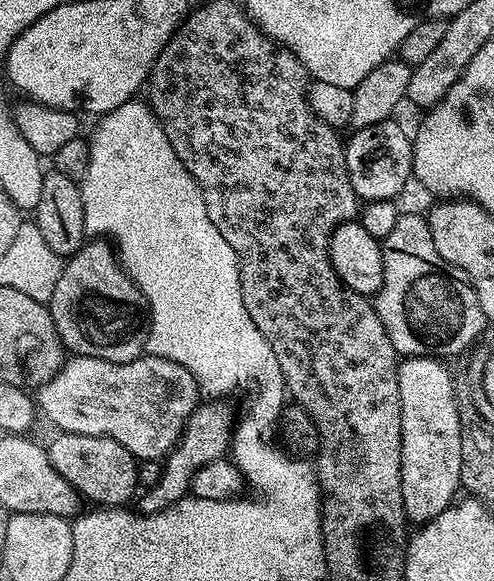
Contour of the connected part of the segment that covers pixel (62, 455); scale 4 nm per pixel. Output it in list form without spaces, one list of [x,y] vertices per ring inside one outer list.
[[[58,433],[55,436],[47,446],[50,461],[57,472],[78,490],[82,499],[105,507],[123,504],[136,495],[139,462],[127,447],[104,436],[71,433]]]

